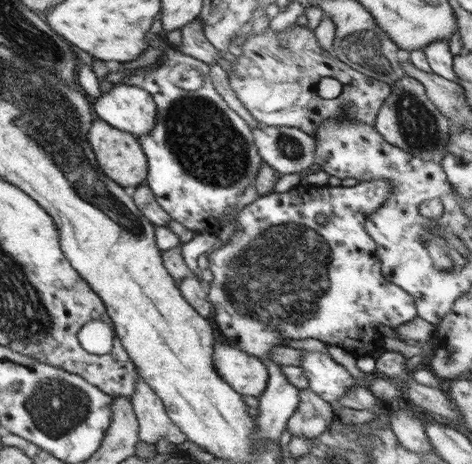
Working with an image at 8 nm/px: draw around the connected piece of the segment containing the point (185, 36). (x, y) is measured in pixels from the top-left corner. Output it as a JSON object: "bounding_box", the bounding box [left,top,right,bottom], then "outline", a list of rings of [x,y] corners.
{"bounding_box":[173,21,222,64],"outline":[[[200,21],[187,25],[181,33],[182,44],[173,46],[173,50],[181,50],[187,55],[193,55],[194,58],[210,64],[217,64],[218,60],[222,60],[220,51],[205,37]]]}

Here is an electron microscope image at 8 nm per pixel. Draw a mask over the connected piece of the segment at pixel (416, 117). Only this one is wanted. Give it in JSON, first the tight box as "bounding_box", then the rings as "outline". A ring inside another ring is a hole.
{"bounding_box":[375,76,454,165],"outline":[[[406,76],[401,81],[394,82],[391,88],[390,96],[384,100],[377,114],[375,129],[387,143],[440,165],[442,158],[448,154],[446,146],[454,134],[451,122],[427,98],[425,87],[418,80]]]}

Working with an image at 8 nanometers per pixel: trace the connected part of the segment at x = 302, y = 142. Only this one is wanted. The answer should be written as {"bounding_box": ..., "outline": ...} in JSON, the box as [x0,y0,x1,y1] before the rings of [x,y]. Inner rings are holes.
{"bounding_box":[250,123,316,175],"outline":[[[261,123],[256,128],[250,128],[250,130],[254,131],[254,138],[263,162],[272,166],[282,175],[300,173],[314,164],[316,139],[303,130],[288,126],[266,126],[266,124]]]}

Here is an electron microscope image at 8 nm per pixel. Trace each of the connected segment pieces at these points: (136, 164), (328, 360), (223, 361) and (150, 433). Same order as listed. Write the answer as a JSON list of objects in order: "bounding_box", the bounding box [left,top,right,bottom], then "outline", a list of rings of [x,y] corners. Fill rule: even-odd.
[{"bounding_box":[90,119,149,190],"outline":[[[95,119],[94,124],[90,127],[90,142],[93,143],[93,151],[97,157],[97,161],[101,165],[101,169],[114,182],[121,184],[128,190],[144,184],[148,180],[149,161],[148,155],[144,151],[144,147],[140,139],[126,132],[118,130],[117,127],[110,126],[105,119]]]},{"bounding_box":[300,351,356,409],"outline":[[[304,351],[304,356],[300,359],[302,359],[300,367],[306,373],[308,388],[337,409],[338,400],[356,386],[354,377],[330,355],[322,352]]]},{"bounding_box":[216,342,268,397],"outline":[[[218,342],[216,350],[216,367],[220,375],[230,386],[234,387],[238,394],[259,397],[268,384],[268,369],[260,358],[252,354],[246,354],[242,347],[232,342]]]},{"bounding_box":[131,376,186,445],"outline":[[[138,376],[137,392],[131,398],[133,411],[139,423],[139,440],[157,445],[160,440],[174,445],[184,443],[186,436],[167,415],[160,397],[142,376]]]}]

